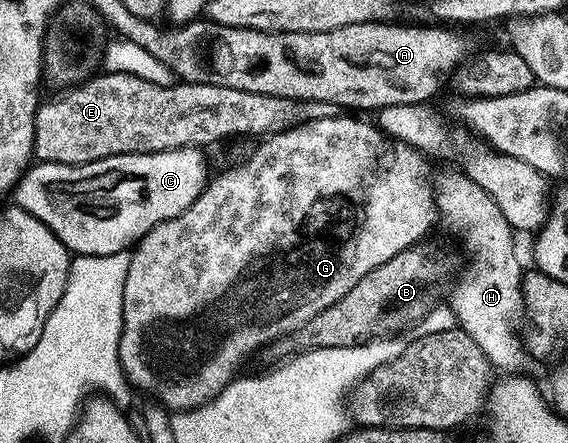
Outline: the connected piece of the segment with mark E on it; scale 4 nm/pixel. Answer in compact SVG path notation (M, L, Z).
M109 72L97 74L65 93L67 94L58 99L41 102L34 116L34 157L39 162L83 165L112 155L159 153L162 150L182 148L204 149L204 146L212 145L230 135L244 137L247 129L265 129L268 135L273 135L309 121L339 116L342 111L341 106L327 101L268 96L206 82L182 81L166 87L148 83L134 74Z

